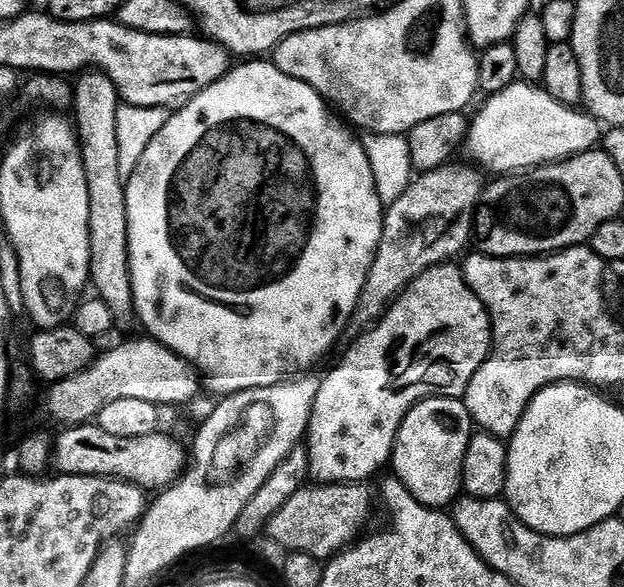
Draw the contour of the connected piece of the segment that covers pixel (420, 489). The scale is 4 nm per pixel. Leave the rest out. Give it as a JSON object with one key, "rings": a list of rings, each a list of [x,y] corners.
{"rings":[[[436,394],[440,396],[428,396],[420,400],[412,409],[404,412],[404,421],[400,423],[400,429],[396,435],[396,441],[392,447],[390,461],[391,471],[422,502],[427,508],[443,509],[451,505],[461,495],[463,482],[463,459],[469,441],[474,433],[474,421],[472,415],[466,410],[463,399],[452,394]]]}

